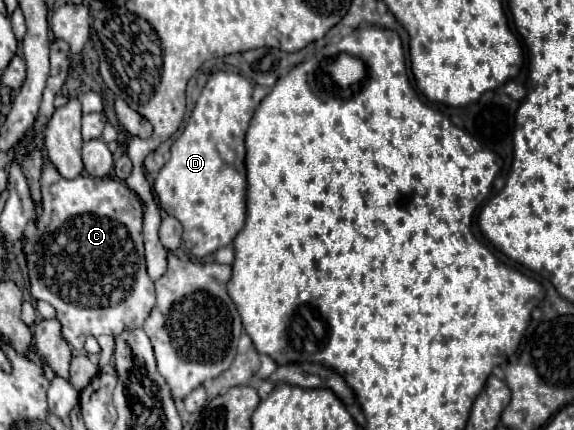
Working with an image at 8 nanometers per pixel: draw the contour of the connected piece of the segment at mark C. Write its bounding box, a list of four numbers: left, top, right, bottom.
[23,162,155,350]

